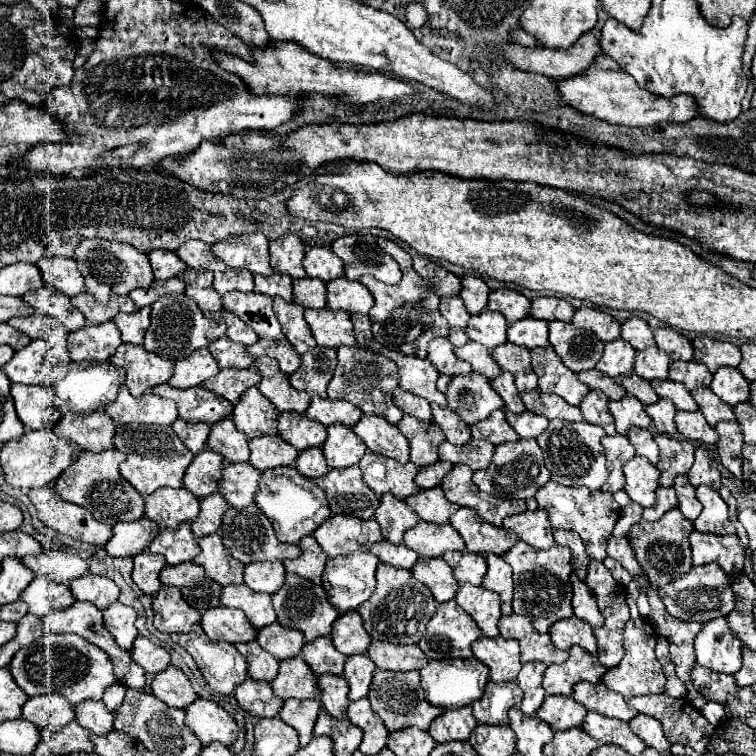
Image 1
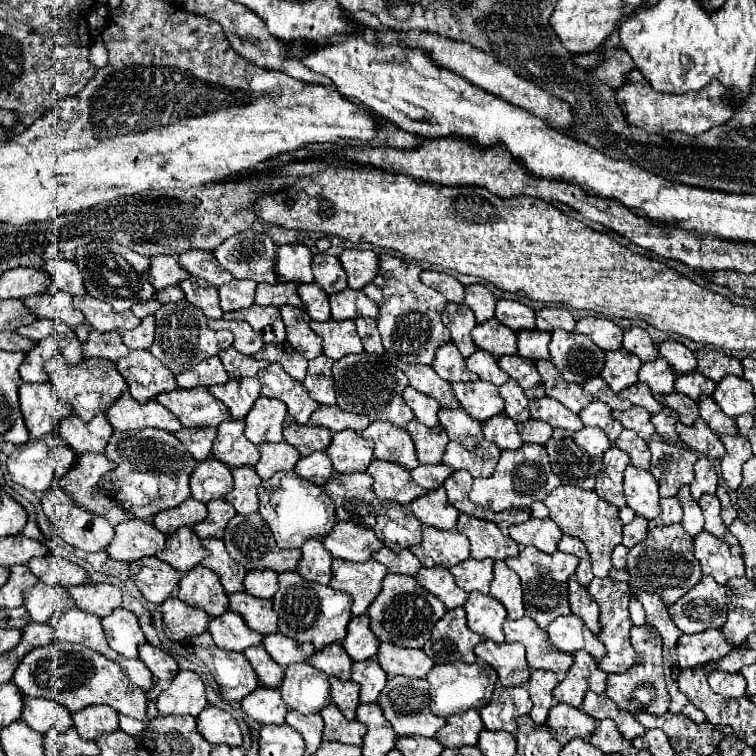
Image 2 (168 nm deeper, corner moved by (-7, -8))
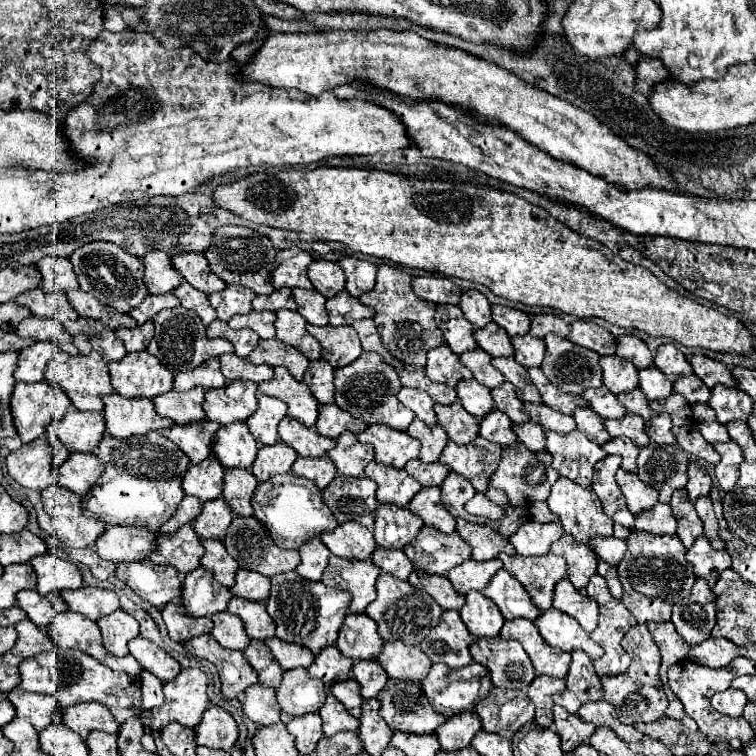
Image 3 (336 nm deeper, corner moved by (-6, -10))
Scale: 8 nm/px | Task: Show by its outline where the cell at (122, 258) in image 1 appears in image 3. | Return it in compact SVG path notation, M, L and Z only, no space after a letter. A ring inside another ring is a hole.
M88 242L74 250L70 256L70 262L74 264L74 272L78 276L78 284L84 292L94 294L102 304L118 310L118 312L130 312L138 302L142 302L148 296L148 290L142 282L144 276L144 264L140 258L128 254L116 244L110 242Z

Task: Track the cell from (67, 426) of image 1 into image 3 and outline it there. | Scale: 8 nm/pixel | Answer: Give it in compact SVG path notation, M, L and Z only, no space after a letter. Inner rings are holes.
M70 410L48 428L48 440L50 440L50 430L54 430L56 438L70 452L94 452L104 436L106 422L100 412Z

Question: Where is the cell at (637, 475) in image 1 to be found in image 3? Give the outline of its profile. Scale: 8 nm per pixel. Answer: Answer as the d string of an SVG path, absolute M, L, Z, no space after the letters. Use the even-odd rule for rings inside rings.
M618 470L616 472L616 482L622 490L622 494L626 496L628 508L630 512L636 516L642 510L650 510L650 506L654 506L658 502L658 494L656 490L652 490L650 486L646 486L636 474Z

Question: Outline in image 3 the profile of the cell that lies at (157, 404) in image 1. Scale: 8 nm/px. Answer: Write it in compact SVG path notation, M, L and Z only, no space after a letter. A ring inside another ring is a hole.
M112 392L102 400L106 430L114 438L130 438L152 430L170 428L174 424L170 418L164 418L154 410L150 398L124 398Z

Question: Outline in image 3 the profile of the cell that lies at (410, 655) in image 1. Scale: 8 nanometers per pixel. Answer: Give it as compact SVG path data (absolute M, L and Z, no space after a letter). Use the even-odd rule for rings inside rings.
M384 642L380 656L376 658L390 678L422 682L432 666L428 656L416 646L406 646L404 642Z

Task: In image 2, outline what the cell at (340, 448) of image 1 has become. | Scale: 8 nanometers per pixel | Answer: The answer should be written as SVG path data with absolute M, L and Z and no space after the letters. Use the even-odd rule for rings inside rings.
M343 430L333 434L333 440L327 448L333 468L341 474L353 474L367 470L373 460L373 444L355 430Z

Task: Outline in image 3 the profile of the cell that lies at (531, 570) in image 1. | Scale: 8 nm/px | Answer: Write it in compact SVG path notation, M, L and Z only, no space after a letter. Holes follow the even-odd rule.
M500 554L498 556L504 562L504 570L508 570L516 580L522 582L522 586L528 590L528 594L534 598L534 604L546 612L548 608L552 608L552 598L554 598L554 582L566 578L566 560L562 556L554 556L554 554L546 554L546 556L508 556L508 554Z

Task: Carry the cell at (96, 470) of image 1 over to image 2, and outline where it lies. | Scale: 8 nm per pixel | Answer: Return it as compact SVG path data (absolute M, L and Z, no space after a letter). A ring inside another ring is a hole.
M79 454L71 472L59 480L59 486L73 502L81 504L83 510L103 516L111 526L117 526L133 516L127 516L119 504L111 504L111 496L107 496L107 490L101 486L103 476L111 472L111 468L115 468L115 464L103 454Z

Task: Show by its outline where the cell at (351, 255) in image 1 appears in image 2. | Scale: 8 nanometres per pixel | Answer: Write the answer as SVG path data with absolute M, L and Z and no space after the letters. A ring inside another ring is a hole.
M343 250L339 256L353 290L363 288L379 274L379 256L373 250Z

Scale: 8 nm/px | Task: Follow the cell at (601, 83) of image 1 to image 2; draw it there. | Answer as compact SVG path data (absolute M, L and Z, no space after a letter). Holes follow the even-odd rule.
M631 70L625 78L625 84L621 88L615 88L615 100L623 108L627 124L643 128L647 132L655 132L655 134L685 132L685 134L697 136L697 134L707 132L713 126L727 122L733 116L735 108L731 108L731 104L725 104L721 100L723 94L725 90L719 82L711 82L707 88L701 88L699 92L663 94L663 92L653 90L639 70Z

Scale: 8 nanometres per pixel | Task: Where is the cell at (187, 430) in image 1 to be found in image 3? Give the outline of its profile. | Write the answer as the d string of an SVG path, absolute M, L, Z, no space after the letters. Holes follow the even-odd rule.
M202 420L202 422L190 422L184 426L170 426L162 430L162 436L172 440L176 446L184 450L184 454L190 458L190 464L198 464L208 458L212 452L212 440L216 430L220 428L218 422Z

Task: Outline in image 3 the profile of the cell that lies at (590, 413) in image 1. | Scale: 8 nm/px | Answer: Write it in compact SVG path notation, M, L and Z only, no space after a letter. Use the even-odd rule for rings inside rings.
M588 406L586 408L578 408L574 414L574 420L576 420L576 428L582 430L584 434L588 434L588 438L596 444L604 444L610 440L610 436L606 434L606 428L602 424L602 418L598 414L594 414L594 410L590 410Z

